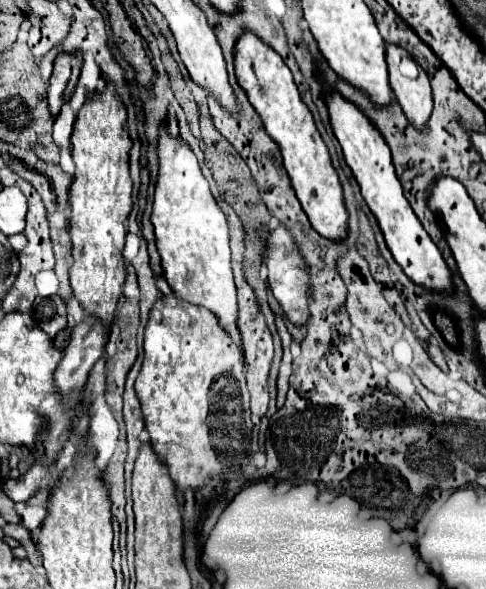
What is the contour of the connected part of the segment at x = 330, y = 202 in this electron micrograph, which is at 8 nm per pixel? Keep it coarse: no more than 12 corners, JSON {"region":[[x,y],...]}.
{"region":[[246,31],[236,77],[312,227],[348,237],[328,147],[290,69]]}

